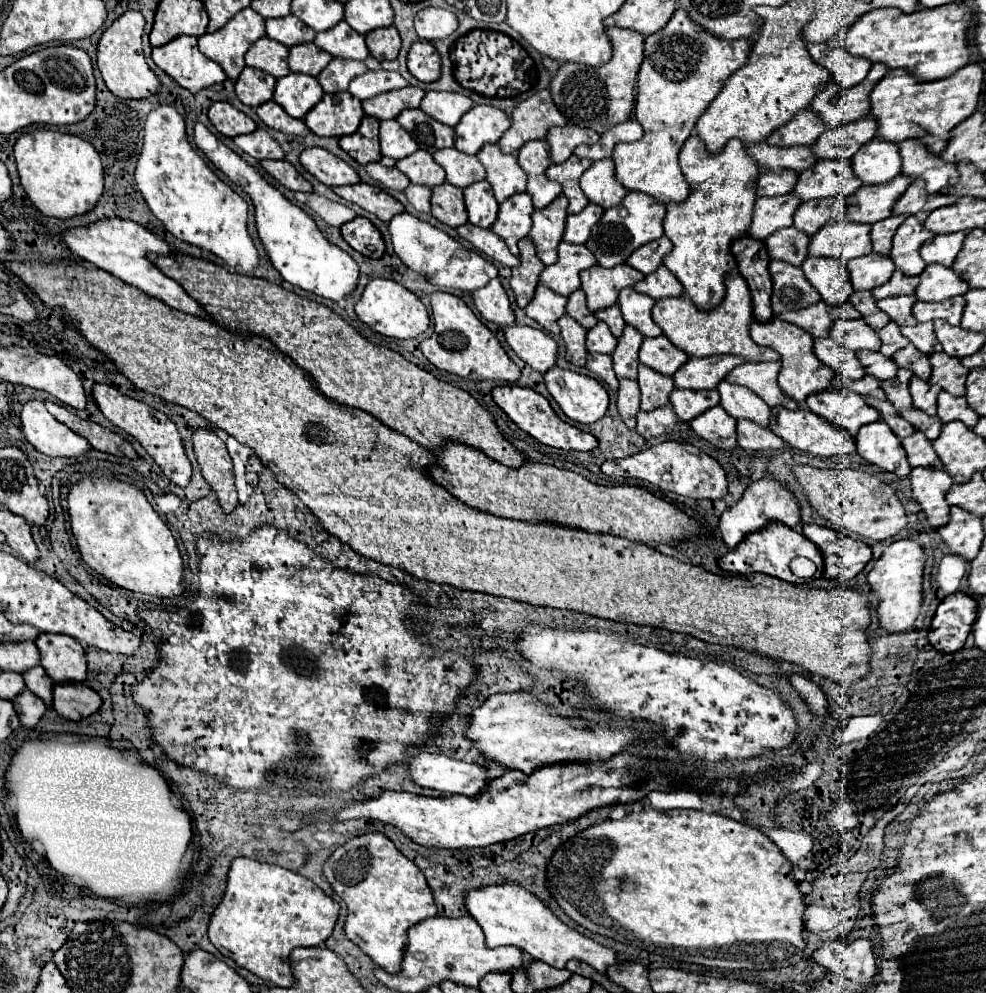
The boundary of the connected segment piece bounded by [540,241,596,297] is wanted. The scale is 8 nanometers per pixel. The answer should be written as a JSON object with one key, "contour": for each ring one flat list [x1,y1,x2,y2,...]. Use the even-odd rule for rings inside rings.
{"contour":[[562,241,558,247,558,261,550,267,544,267,540,283,562,297,568,297,580,289,580,271,594,265,596,257,586,249,586,245,570,245]]}

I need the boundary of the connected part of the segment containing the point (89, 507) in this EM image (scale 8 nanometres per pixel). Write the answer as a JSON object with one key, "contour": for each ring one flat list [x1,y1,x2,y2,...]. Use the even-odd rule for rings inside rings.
{"contour":[[84,477,68,491,72,533,82,559,114,585,156,597,174,597,184,591,182,557,166,523,148,503,142,489,106,477]]}

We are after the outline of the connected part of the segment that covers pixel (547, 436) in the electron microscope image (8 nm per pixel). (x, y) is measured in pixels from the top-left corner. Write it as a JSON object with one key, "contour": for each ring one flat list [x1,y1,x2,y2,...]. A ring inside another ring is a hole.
{"contour":[[500,385,496,389,492,389,492,399,494,403,528,435,532,435,534,439,538,439,544,445,550,447,558,447,558,449,568,449,568,451,590,451,598,445,598,441,594,439,594,435,584,433,576,427,572,427,570,423,562,421,554,409,550,407,550,401,546,397,542,397,540,393,536,393,530,387,518,387,518,385]]}

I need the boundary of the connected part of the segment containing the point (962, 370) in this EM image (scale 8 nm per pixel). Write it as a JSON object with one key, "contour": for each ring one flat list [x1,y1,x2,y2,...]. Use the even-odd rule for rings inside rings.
{"contour":[[946,353,930,355,932,375,928,379,930,385,940,385,944,391,952,395,964,395,964,383,968,369,960,363,958,357,950,357]]}

